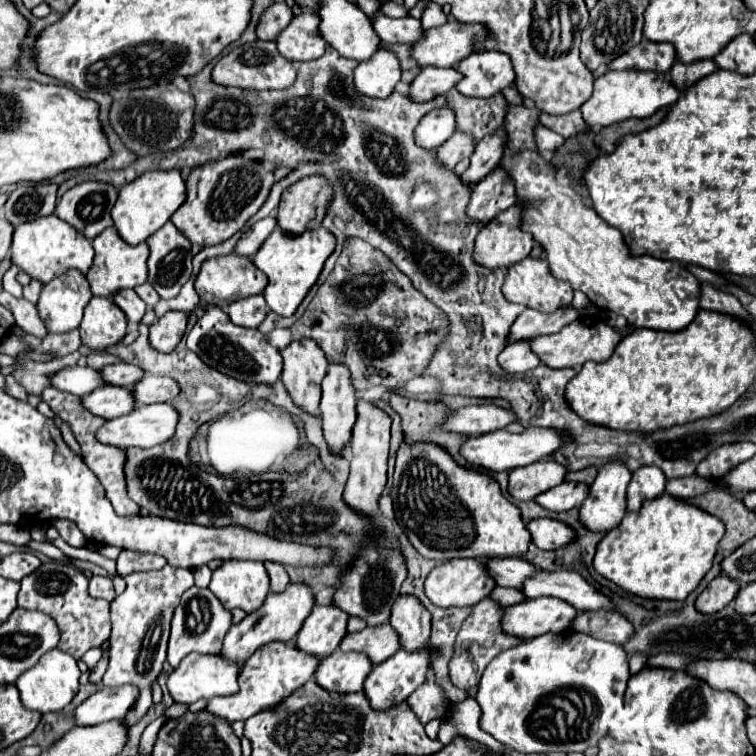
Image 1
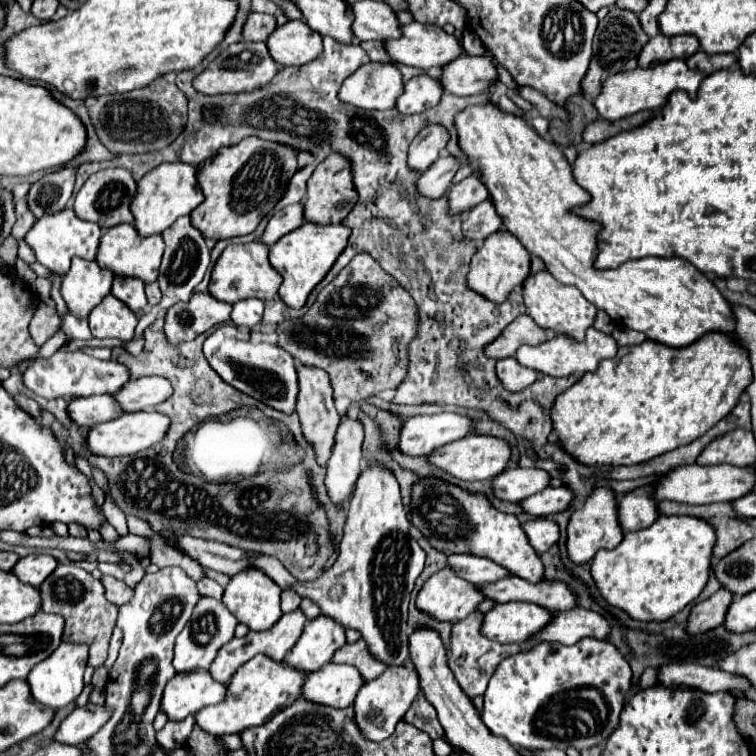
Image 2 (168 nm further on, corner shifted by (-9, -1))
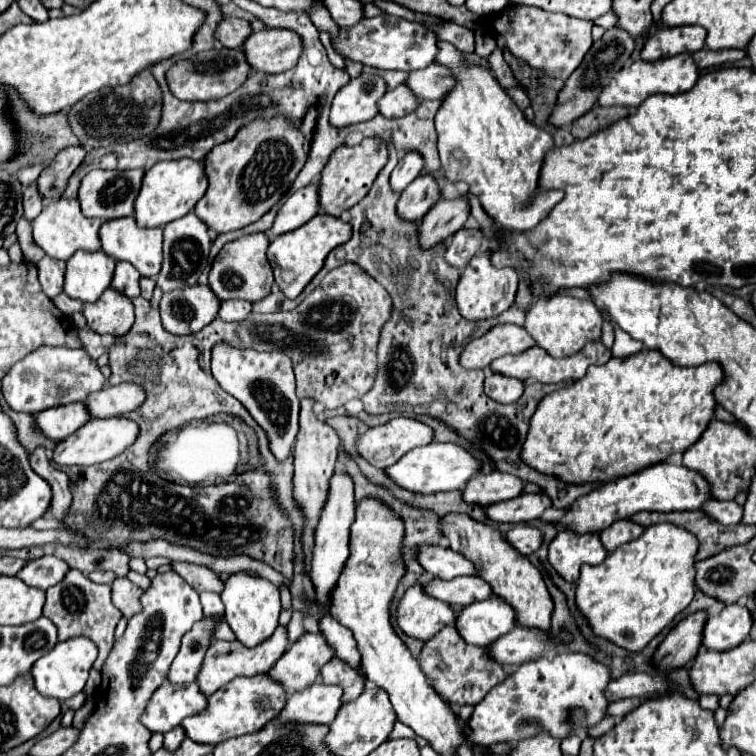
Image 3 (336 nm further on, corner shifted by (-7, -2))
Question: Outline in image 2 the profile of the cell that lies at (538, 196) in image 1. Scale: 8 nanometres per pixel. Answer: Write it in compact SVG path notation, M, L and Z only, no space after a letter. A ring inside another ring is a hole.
M497 105L467 107L455 117L455 125L459 135L459 147L469 155L471 161L477 159L477 173L487 185L489 197L493 199L497 213L503 217L505 229L511 231L529 249L531 255L541 257L547 271L559 283L575 285L595 307L603 309L613 321L619 321L629 329L643 331L647 339L659 341L669 347L685 347L697 341L707 331L725 331L737 337L735 319L729 303L723 299L717 287L683 257L647 257L637 261L625 261L615 269L595 269L593 261L597 259L597 237L601 231L601 223L589 221L573 213L575 207L587 205L591 201L591 195L577 185L571 165L553 141L539 137L535 129L521 117L501 113Z

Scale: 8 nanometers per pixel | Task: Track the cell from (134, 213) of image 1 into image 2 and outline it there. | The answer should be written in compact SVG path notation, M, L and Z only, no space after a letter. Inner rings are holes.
M161 163L159 167L143 175L143 179L137 183L137 193L131 201L131 213L135 217L133 227L141 237L163 233L181 215L189 215L203 201L203 193L195 173L197 169L187 163Z

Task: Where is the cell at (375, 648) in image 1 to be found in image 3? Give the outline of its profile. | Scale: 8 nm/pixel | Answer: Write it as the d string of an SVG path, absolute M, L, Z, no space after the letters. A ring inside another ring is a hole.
M333 658L321 668L321 682L323 684L335 684L343 688L343 704L353 702L359 698L359 694L365 690L365 678L347 666L345 662Z

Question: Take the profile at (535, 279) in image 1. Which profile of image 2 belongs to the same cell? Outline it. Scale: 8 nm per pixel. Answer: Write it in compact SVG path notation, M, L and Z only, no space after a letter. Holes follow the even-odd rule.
M537 271L529 275L523 283L523 301L529 311L529 315L537 321L539 327L555 329L561 335L569 335L577 341L585 337L585 331L593 325L597 307L589 303L579 289L573 289L571 285L561 285L553 277L549 277L549 271Z

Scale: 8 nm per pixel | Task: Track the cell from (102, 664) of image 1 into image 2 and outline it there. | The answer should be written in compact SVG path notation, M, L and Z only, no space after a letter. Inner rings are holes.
M115 627L110 639L108 657L104 662L104 667L108 670L108 672L111 670L118 657L118 652L122 643L122 636L122 631L118 627Z

